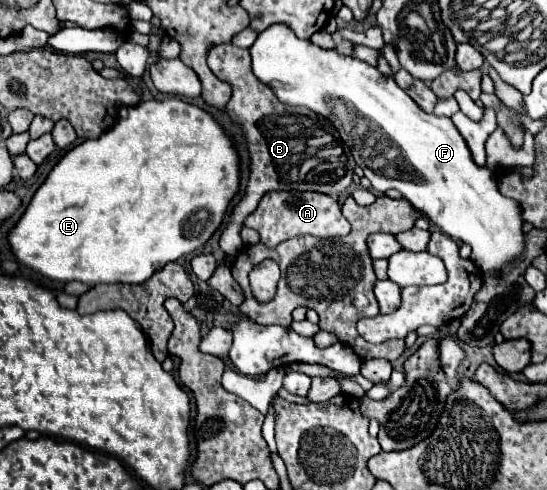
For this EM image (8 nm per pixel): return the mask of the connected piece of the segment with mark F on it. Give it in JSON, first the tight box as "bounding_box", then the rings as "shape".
{"bounding_box":[250,25,524,269],"shape":[[[274,25],[258,35],[250,47],[252,73],[266,83],[282,103],[302,105],[314,113],[330,119],[340,131],[342,141],[352,151],[354,161],[362,167],[364,177],[370,181],[376,193],[386,193],[388,189],[398,189],[418,211],[436,223],[442,233],[472,247],[472,261],[482,269],[500,269],[510,263],[518,253],[524,251],[522,217],[514,199],[506,199],[498,193],[494,183],[494,171],[474,165],[470,151],[458,135],[458,129],[448,117],[438,117],[434,113],[422,111],[410,95],[396,85],[392,77],[382,75],[376,67],[358,61],[356,57],[342,57],[336,51],[322,49],[310,41],[298,39],[288,27]]]}

